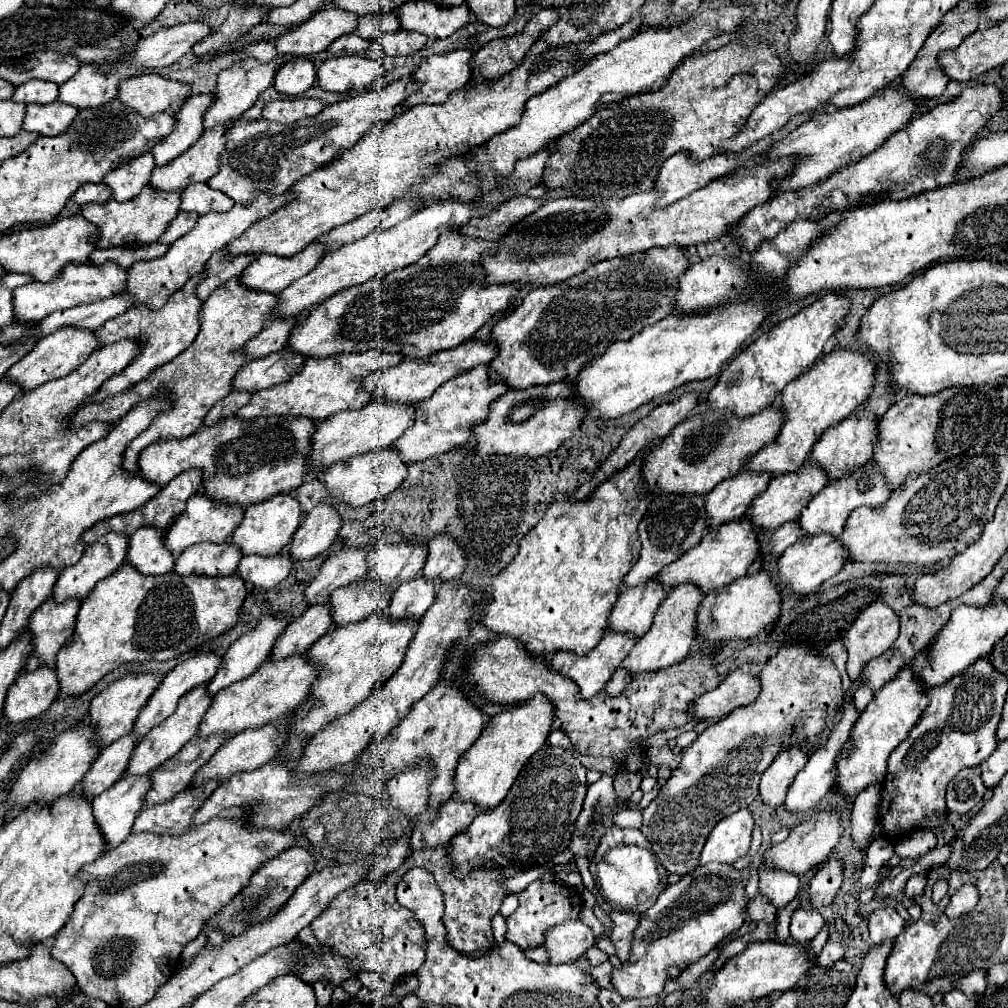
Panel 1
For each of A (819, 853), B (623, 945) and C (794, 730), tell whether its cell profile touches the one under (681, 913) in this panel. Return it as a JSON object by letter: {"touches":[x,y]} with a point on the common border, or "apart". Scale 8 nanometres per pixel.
{"A":"apart","B":{"touches":[632,939]},"C":{"touches":[691,871]}}

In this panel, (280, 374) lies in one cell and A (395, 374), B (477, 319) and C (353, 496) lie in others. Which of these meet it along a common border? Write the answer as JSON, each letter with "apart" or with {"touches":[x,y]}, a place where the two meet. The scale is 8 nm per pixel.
{"A":"apart","B":{"touches":[296,352]},"C":"apart"}

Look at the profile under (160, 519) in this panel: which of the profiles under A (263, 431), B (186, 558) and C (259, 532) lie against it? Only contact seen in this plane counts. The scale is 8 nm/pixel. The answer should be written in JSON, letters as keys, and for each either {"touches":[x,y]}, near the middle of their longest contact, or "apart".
{"A":{"touches":[187,470]},"B":"apart","C":"apart"}

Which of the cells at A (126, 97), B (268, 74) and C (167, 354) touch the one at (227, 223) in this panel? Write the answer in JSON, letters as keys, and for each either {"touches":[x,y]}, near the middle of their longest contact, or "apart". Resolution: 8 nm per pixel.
{"A":"apart","B":"apart","C":{"touches":[170,294]}}

